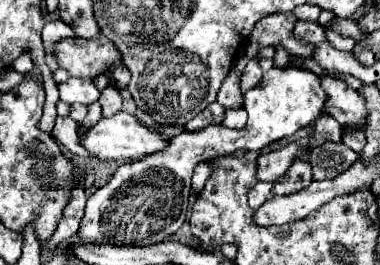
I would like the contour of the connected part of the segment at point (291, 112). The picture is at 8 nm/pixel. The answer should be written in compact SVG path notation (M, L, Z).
M288 66L282 70L272 68L262 76L256 88L244 94L244 104L248 112L248 124L244 126L244 130L228 130L222 126L206 126L194 132L184 130L170 138L168 148L152 156L144 156L140 160L122 164L106 186L98 188L94 194L88 196L86 214L78 228L78 240L84 240L84 244L116 244L116 246L152 246L168 240L184 224L188 212L188 198L190 198L190 180L196 164L204 160L212 160L216 156L232 154L236 150L262 150L264 146L288 138L296 130L314 124L324 112L324 96L318 92L322 92L322 88L314 72L296 66Z

